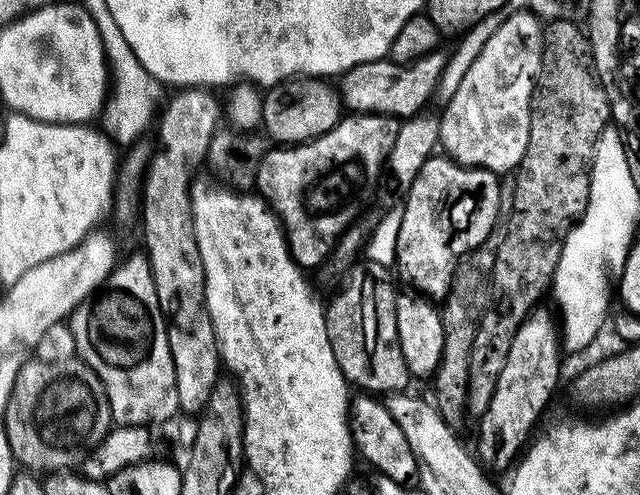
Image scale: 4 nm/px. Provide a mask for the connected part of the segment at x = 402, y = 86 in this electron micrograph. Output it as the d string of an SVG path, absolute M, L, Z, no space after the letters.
M437 54L423 56L411 64L396 64L394 60L388 58L363 62L341 73L339 77L340 103L353 114L414 117L424 109L421 107L429 99L431 101L434 99L442 67L442 57L437 57Z

